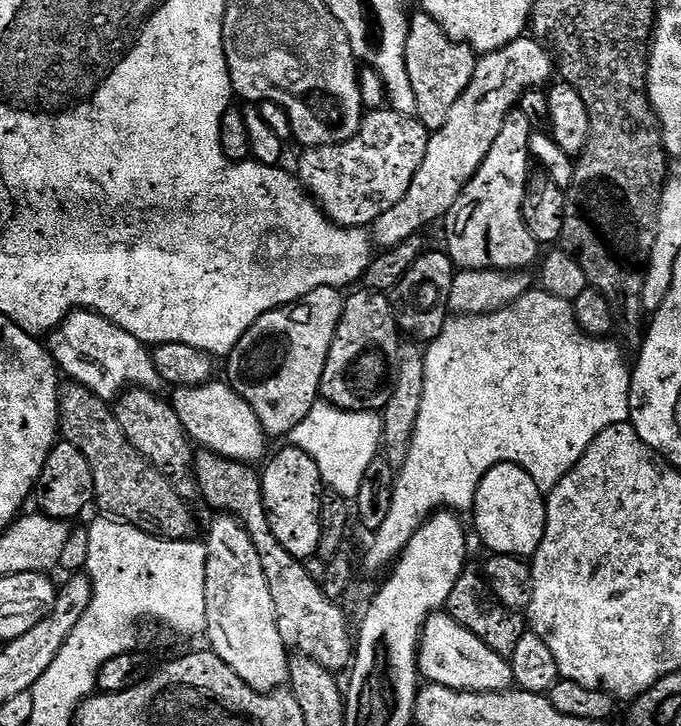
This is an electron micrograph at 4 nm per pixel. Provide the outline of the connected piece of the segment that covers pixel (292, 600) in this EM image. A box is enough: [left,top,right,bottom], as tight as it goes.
[194,451,354,674]

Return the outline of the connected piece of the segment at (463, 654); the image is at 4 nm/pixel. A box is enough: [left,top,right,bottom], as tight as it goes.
[416,610,513,692]

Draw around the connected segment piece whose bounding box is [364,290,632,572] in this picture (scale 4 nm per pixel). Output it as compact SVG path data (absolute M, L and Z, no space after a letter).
M529 290L522 298L518 298L510 306L490 313L489 316L461 316L449 318L442 326L442 334L434 338L427 345L424 352L424 385L422 386L422 410L418 410L418 422L414 426L414 438L410 450L406 454L406 462L398 469L390 514L382 521L382 526L371 533L372 545L364 556L364 568L368 572L380 572L387 569L403 552L410 538L420 529L420 525L432 515L433 512L451 510L457 514L464 514L476 502L476 491L484 475L499 464L518 464L530 478L534 478L534 486L545 494L553 492L567 472L584 456L584 452L606 430L615 424L626 424L630 420L630 386L632 373L630 364L624 361L624 352L608 338L597 338L586 335L578 326L574 318L571 303L562 298L554 298L549 292L543 290Z

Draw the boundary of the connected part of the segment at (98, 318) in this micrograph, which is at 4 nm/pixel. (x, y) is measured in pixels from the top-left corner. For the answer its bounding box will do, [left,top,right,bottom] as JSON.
[46,310,165,401]

